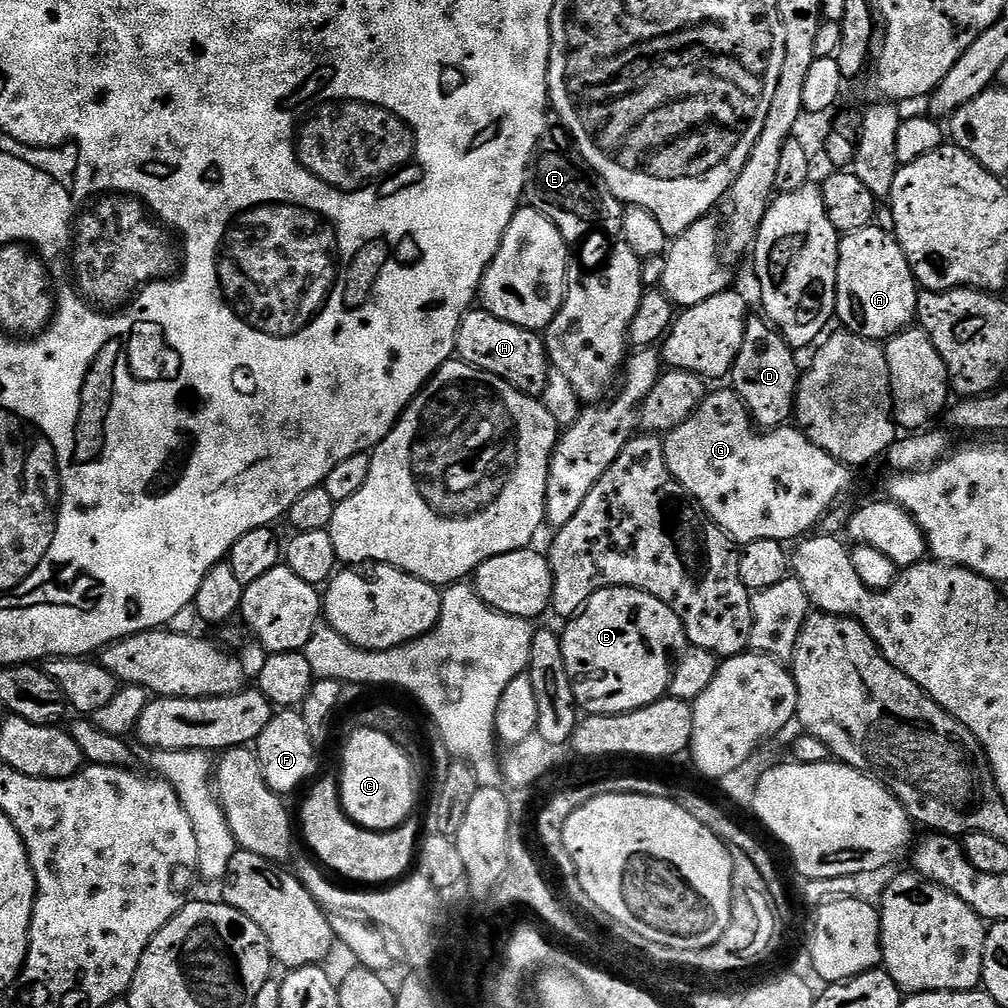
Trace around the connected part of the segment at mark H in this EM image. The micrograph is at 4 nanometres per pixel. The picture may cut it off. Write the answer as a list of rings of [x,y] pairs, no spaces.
[[[470,310],[458,326],[455,355],[470,366],[494,374],[527,396],[543,397],[550,371],[548,347],[540,332],[531,332],[522,326],[502,322],[486,310]]]

